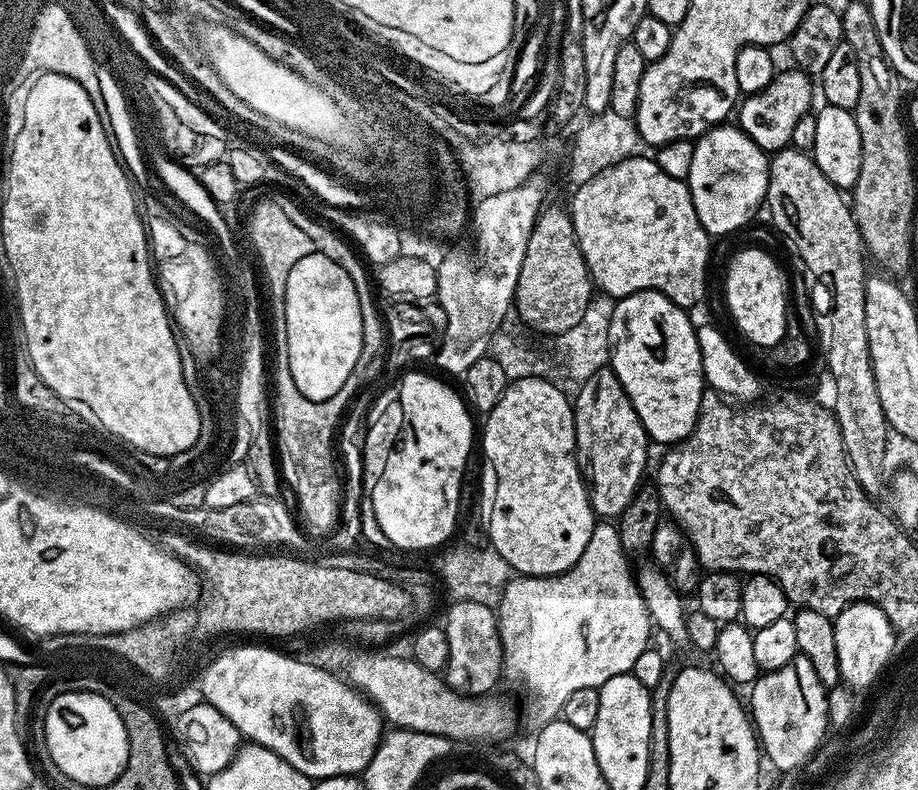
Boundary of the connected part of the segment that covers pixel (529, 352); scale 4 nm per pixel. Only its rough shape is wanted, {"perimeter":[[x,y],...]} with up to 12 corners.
{"perimeter":[[593,295],[582,319],[540,348],[493,331],[509,381],[589,380],[609,363],[616,300]]}

